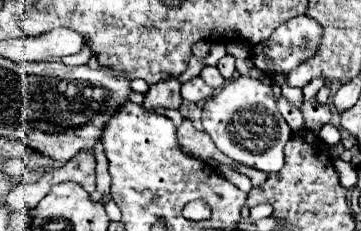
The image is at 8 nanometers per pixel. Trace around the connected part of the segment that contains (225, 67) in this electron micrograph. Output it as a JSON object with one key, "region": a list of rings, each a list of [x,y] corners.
{"region":[[[223,56],[221,60],[219,60],[219,64],[217,64],[217,68],[219,68],[219,72],[223,74],[223,78],[225,80],[231,80],[233,76],[235,76],[235,58],[233,56]]]}

